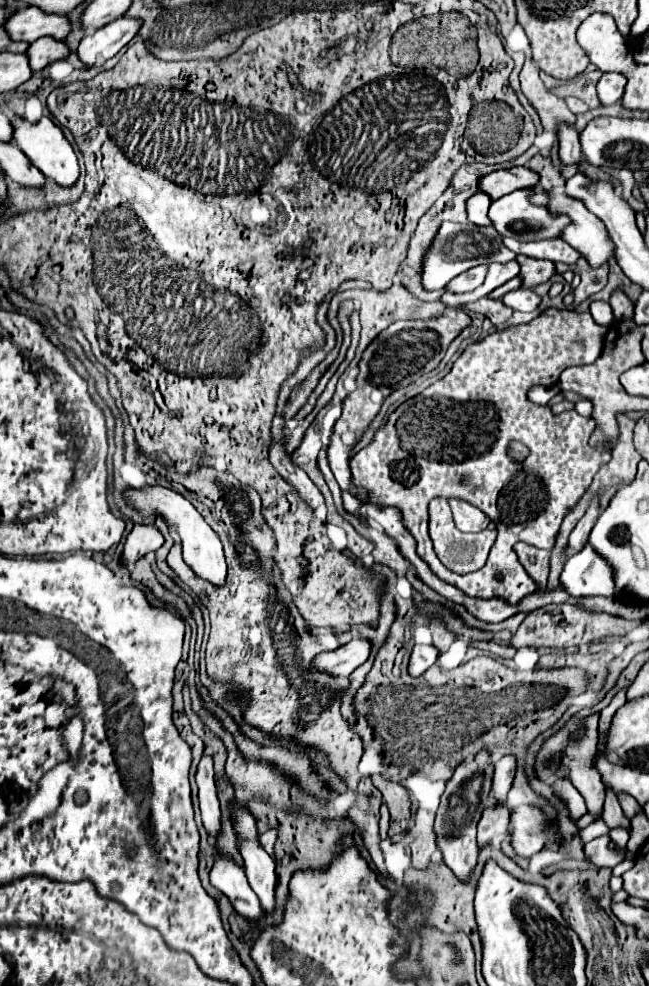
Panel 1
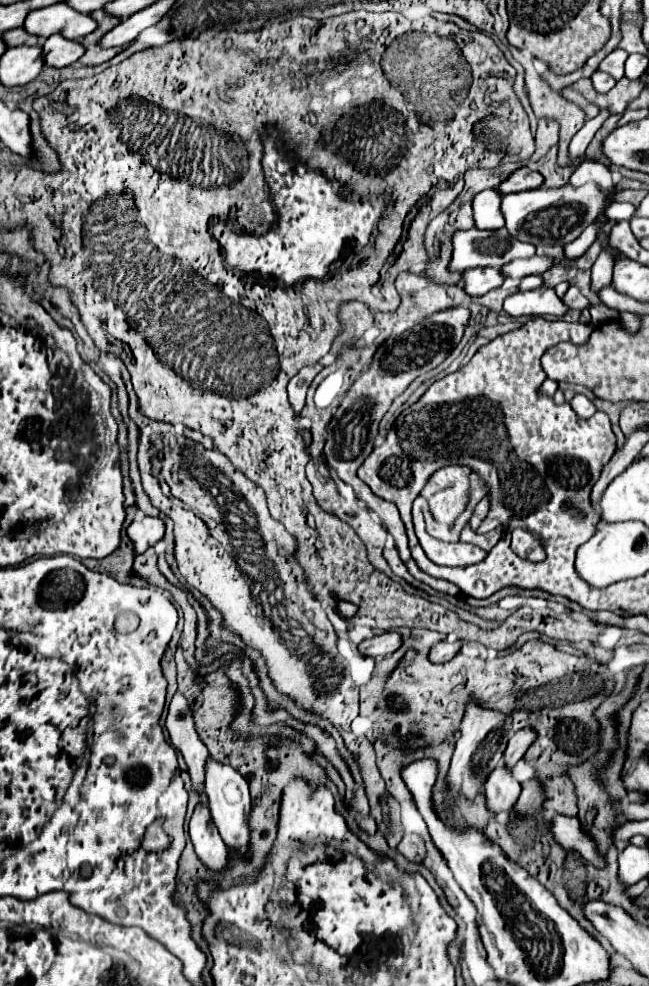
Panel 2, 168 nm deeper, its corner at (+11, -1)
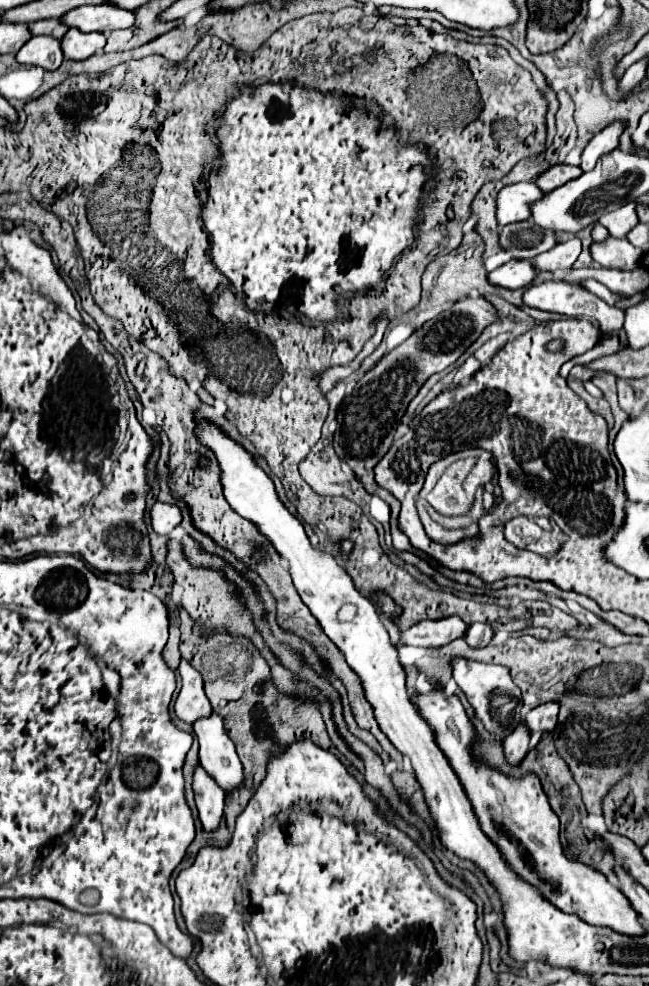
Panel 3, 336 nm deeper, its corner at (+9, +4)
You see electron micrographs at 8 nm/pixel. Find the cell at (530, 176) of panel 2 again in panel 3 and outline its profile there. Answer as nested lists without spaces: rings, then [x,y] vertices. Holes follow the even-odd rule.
[[[556,164],[552,168],[548,168],[542,176],[538,176],[538,180],[534,184],[538,184],[538,188],[542,188],[542,192],[550,192],[562,184],[566,184],[568,180],[574,180],[582,174],[582,170],[578,166],[568,166],[568,164]]]

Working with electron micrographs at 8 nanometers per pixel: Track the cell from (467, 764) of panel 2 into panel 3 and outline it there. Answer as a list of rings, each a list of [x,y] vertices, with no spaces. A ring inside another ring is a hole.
[[[456,658],[454,660],[454,680],[458,682],[460,690],[466,694],[470,706],[474,708],[474,716],[482,722],[486,732],[490,732],[490,736],[496,742],[504,742],[504,736],[508,736],[508,732],[514,732],[514,728],[518,728],[522,720],[520,716],[522,696],[520,696],[520,690],[514,686],[514,682],[510,680],[508,670],[504,666],[480,664],[480,662]]]

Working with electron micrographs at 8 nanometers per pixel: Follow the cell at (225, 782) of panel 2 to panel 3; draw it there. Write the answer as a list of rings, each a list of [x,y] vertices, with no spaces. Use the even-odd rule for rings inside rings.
[[[212,714],[210,718],[198,720],[194,724],[194,732],[200,744],[198,756],[202,768],[214,776],[216,784],[224,788],[226,794],[234,792],[234,788],[240,788],[244,780],[242,762],[238,760],[236,748],[222,726],[222,718]]]

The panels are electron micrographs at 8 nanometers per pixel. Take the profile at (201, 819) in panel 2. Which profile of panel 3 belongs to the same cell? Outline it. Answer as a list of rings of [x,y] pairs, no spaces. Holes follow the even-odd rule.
[[[200,766],[194,772],[192,788],[196,794],[196,806],[202,828],[206,832],[214,832],[214,828],[218,828],[224,814],[224,792]]]

